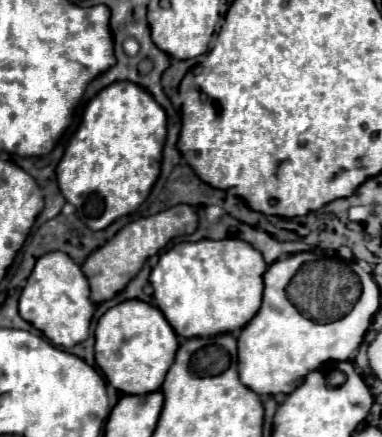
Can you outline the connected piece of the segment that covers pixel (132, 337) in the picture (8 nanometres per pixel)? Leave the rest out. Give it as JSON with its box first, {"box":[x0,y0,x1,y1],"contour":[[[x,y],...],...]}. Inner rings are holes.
{"box":[94,300,178,394],"contour":[[[124,300],[120,304],[116,304],[114,308],[110,308],[98,320],[94,336],[96,336],[96,346],[94,346],[96,348],[96,364],[106,374],[108,382],[122,394],[148,394],[150,390],[158,390],[164,382],[168,368],[174,362],[174,354],[178,348],[176,332],[166,322],[164,314],[154,304],[144,302],[144,300]]]}

